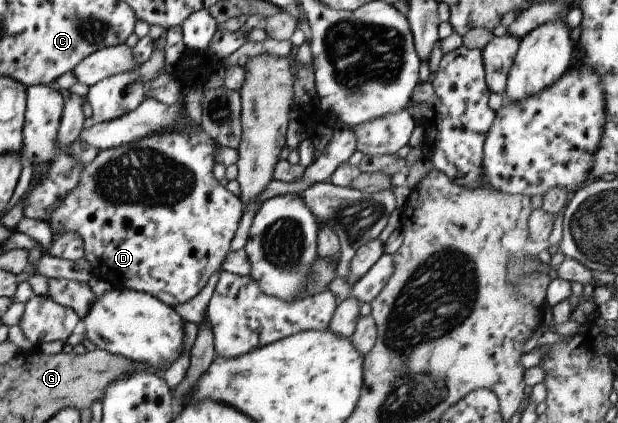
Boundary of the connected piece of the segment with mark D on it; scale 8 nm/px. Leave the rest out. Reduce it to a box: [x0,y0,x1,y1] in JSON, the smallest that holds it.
[49,108,243,307]

